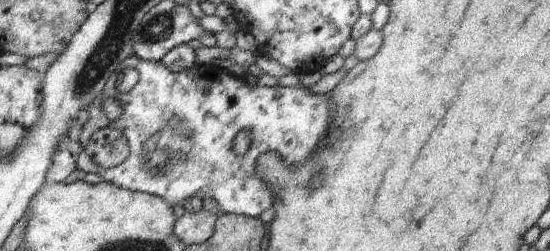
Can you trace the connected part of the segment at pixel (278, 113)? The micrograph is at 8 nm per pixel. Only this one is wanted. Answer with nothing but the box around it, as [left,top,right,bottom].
[77,55,335,218]

